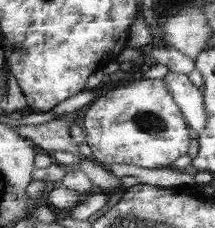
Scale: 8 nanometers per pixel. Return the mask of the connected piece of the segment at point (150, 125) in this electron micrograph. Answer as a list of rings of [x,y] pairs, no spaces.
[[[162,78],[140,79],[115,87],[86,107],[75,124],[86,134],[84,142],[92,150],[91,158],[101,165],[132,164],[150,169],[173,167],[180,156],[188,154],[195,136]]]

